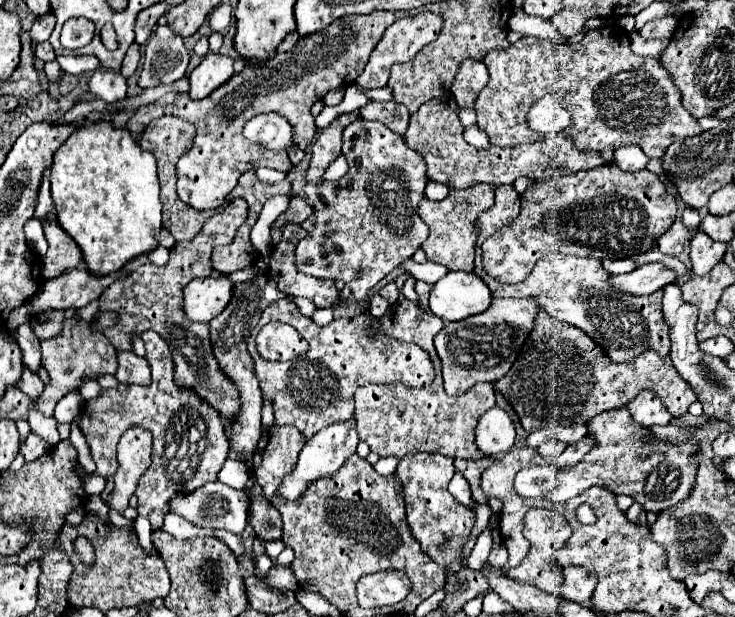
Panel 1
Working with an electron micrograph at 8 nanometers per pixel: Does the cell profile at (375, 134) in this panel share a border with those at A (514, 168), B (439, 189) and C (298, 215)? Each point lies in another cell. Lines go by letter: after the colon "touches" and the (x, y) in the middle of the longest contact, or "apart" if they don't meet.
A: touches (419, 153)
B: touches (425, 188)
C: touches (312, 206)

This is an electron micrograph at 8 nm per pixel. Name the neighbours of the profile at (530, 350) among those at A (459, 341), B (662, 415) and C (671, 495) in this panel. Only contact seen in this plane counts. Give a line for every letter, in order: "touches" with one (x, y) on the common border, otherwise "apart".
A: touches (521, 350)
B: touches (659, 399)
C: touches (605, 411)

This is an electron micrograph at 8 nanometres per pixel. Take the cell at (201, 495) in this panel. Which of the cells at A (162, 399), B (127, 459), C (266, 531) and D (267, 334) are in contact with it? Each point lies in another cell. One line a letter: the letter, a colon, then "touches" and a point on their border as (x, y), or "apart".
A: touches (188, 491)
B: apart
C: touches (247, 505)
D: apart

